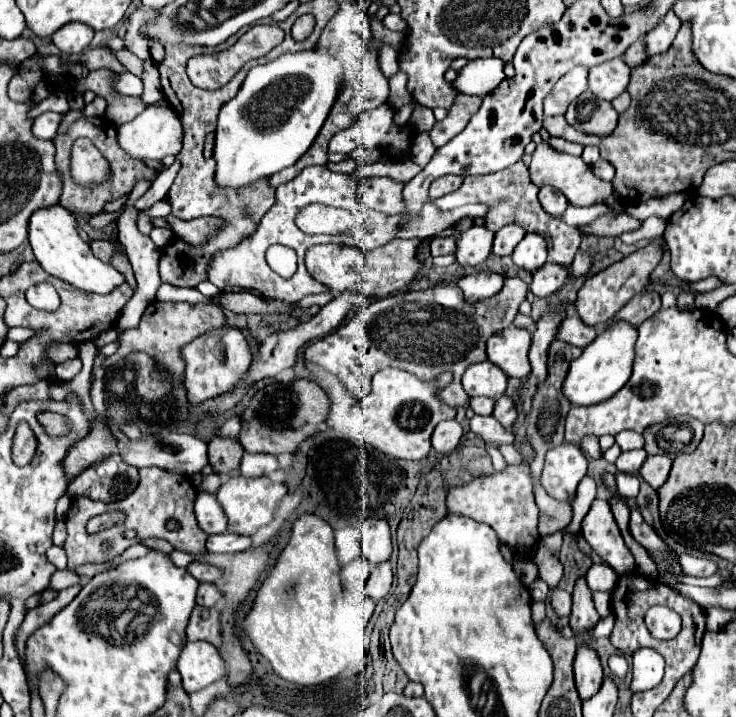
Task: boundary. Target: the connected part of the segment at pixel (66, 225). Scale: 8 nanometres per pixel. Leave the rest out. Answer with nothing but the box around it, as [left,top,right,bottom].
[29,204,126,294]

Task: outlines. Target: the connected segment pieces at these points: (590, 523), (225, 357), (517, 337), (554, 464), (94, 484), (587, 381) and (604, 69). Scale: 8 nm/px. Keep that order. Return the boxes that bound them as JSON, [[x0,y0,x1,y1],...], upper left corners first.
[[581,498,635,574],[181,328,251,402],[487,326,531,378],[541,442,587,502],[67,454,139,502],[563,322,637,406],[589,58,631,102]]

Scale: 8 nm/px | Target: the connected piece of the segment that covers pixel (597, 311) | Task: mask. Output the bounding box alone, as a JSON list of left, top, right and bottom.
[575,242,663,326]

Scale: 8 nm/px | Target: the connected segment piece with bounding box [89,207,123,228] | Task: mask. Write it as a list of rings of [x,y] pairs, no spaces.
[[[123,207],[115,213],[98,214],[89,220],[89,225],[93,228],[103,228],[112,222],[117,221],[117,218],[119,218],[121,212],[123,212]]]

